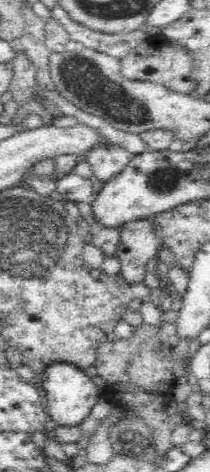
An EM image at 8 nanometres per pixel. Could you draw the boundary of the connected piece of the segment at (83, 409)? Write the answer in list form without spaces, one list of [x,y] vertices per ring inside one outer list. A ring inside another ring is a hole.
[[[67,362],[50,363],[39,376],[40,391],[48,417],[58,426],[75,427],[81,425],[97,401],[101,389],[93,384],[80,367]]]

